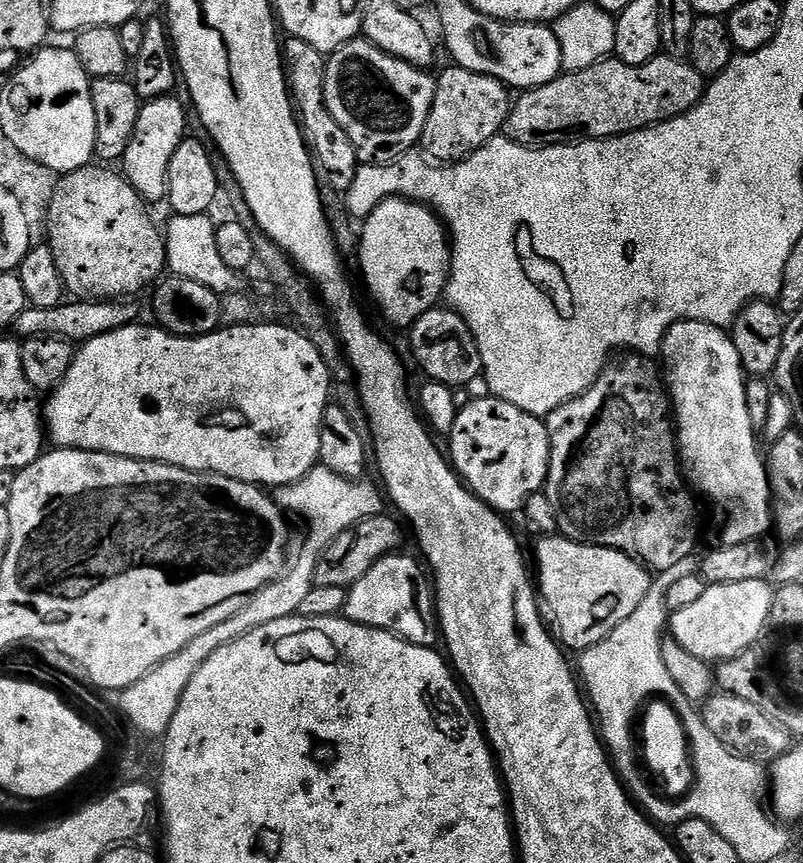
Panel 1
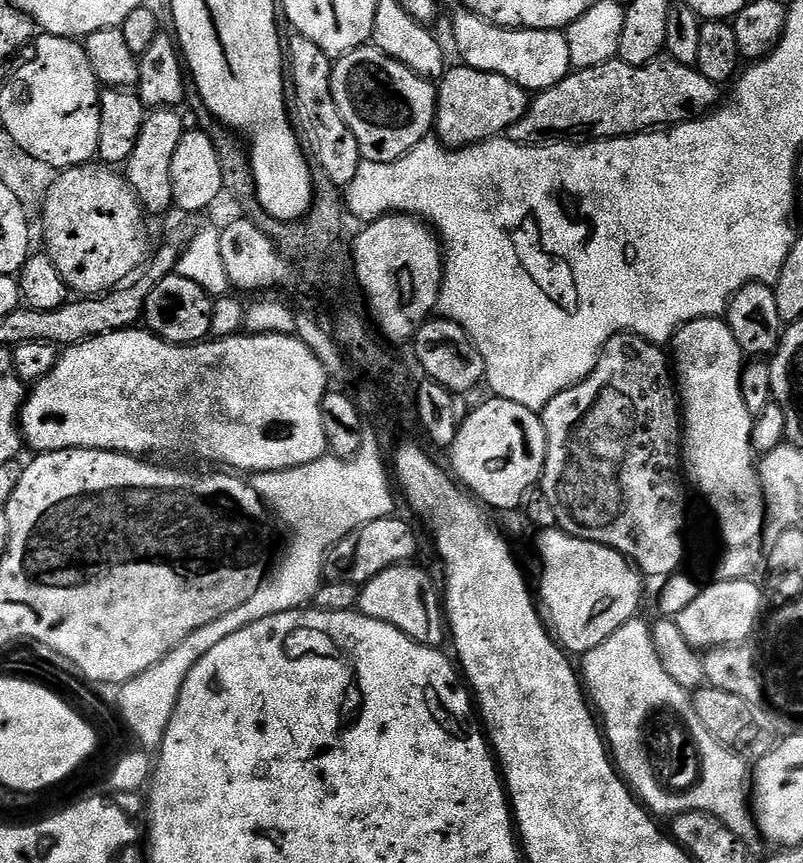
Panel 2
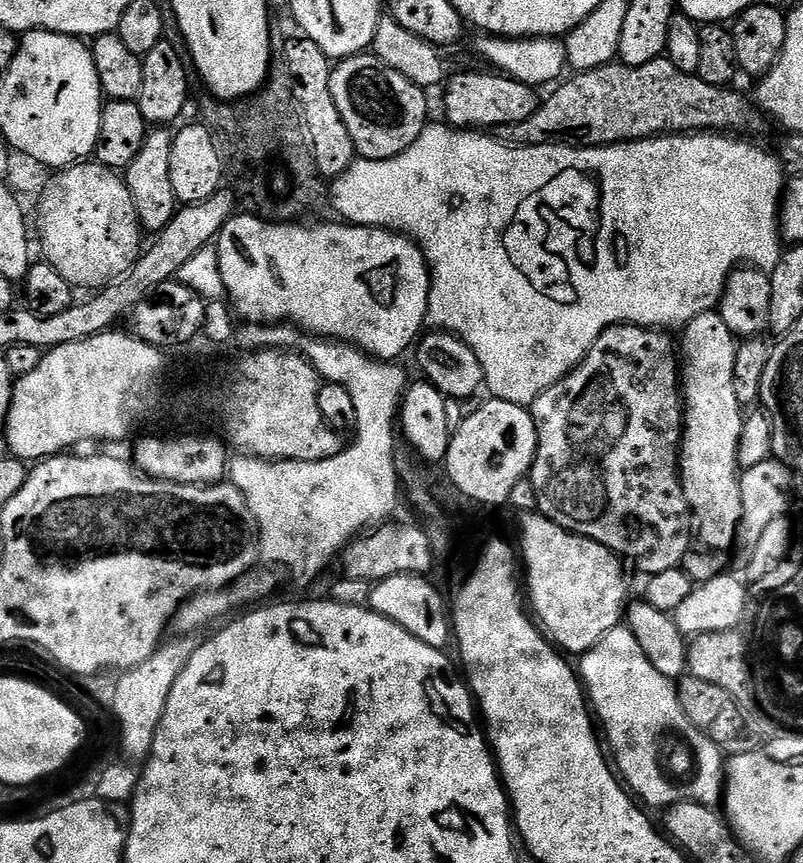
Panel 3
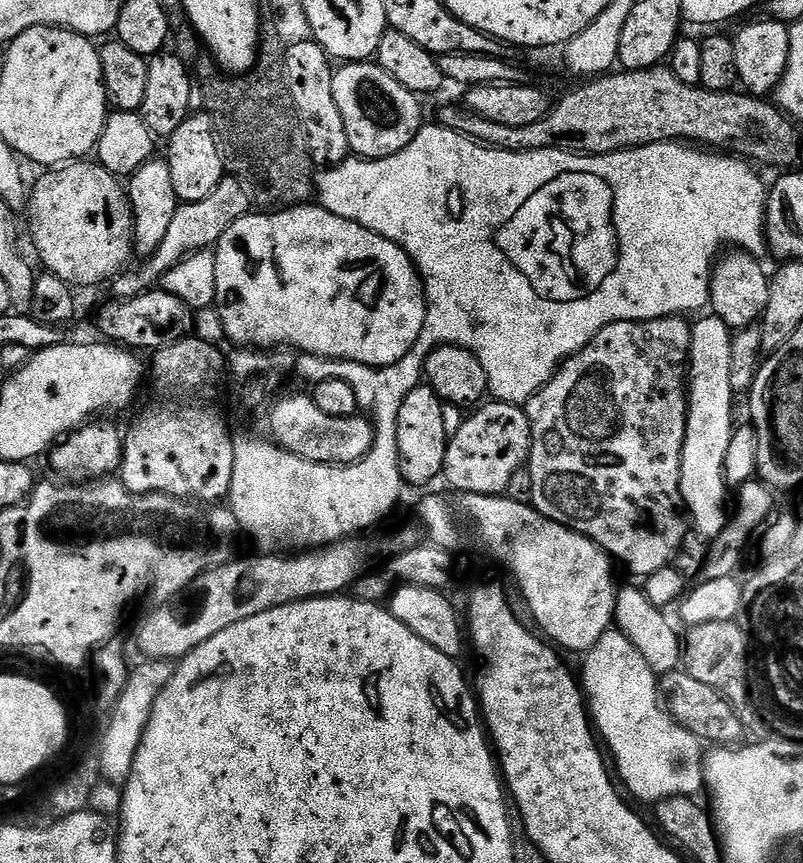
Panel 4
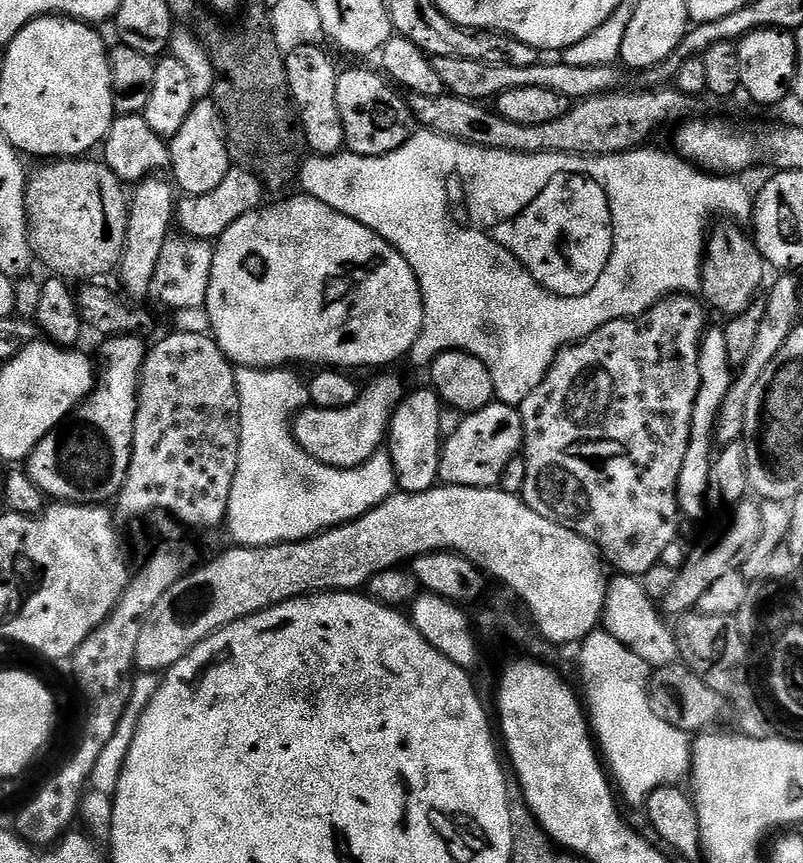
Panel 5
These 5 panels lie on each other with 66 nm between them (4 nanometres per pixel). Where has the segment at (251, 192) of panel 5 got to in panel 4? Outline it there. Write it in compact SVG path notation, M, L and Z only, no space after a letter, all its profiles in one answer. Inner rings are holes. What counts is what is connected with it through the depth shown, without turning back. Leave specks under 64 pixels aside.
M225 174L222 182L218 182L211 194L202 198L202 202L177 203L174 218L170 221L170 230L166 230L166 238L162 238L160 248L154 250L154 254L141 263L144 264L141 268L129 267L121 271L111 281L111 295L117 300L129 300L155 289L161 283L165 271L175 267L185 254L203 252L219 244L222 234L226 234L226 230L230 230L230 226L234 226L238 218L249 215L251 208L248 207L251 206L252 200L248 197L247 190L249 189L244 181Z

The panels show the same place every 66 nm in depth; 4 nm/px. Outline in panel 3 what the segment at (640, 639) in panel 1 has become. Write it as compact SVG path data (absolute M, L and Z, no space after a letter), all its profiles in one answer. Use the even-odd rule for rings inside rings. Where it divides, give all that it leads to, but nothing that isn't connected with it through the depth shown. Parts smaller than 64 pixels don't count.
M626 626L610 630L589 652L583 653L579 660L579 679L586 689L587 699L595 715L598 720L600 715L600 720L604 723L604 732L608 735L607 747L610 752L612 747L612 752L616 755L615 767L623 783L645 805L651 806L654 803L656 776L661 774L654 763L654 737L658 736L656 726L668 724L664 720L664 714L674 712L674 708L681 704L677 685L658 674L654 666L650 666L650 658L646 658L645 651L638 644L638 638Z

